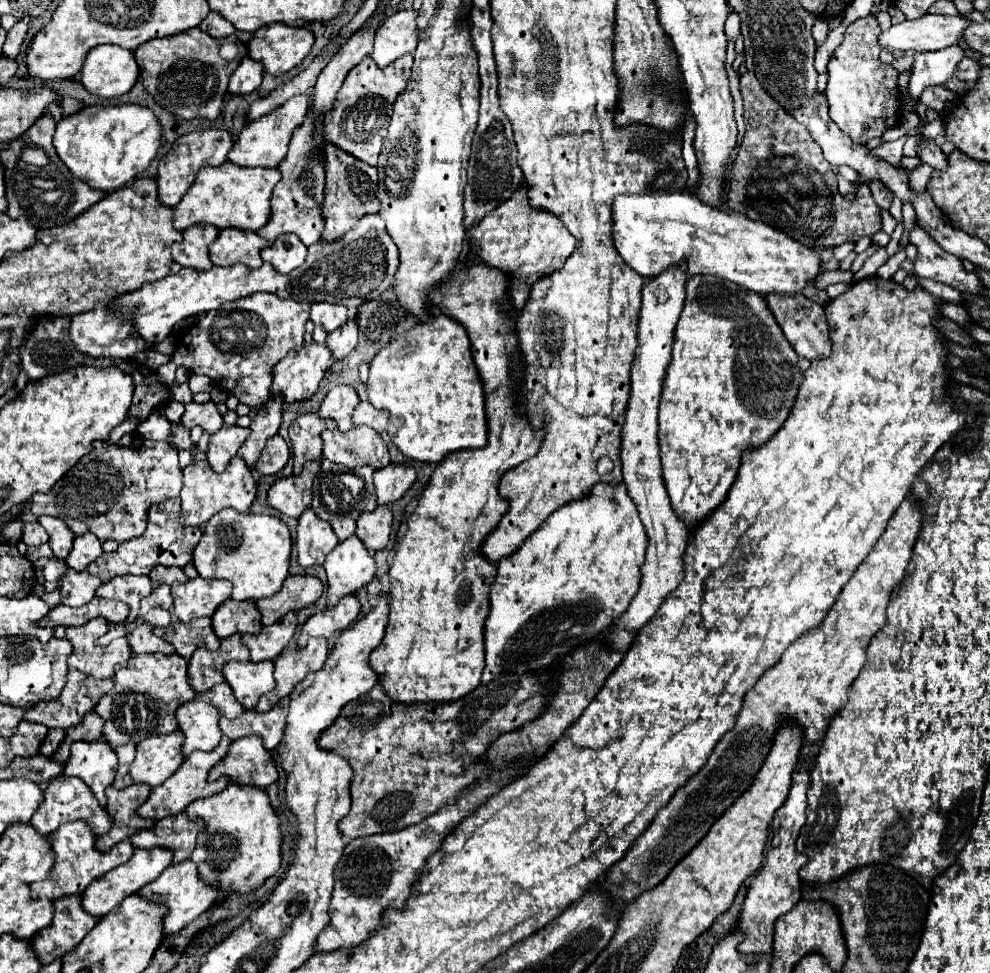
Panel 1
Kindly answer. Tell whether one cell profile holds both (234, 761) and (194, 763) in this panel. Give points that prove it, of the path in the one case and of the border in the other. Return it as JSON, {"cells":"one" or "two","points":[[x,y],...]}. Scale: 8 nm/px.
{"cells":"two","points":[[230,782],[228,776],[221,776],[215,781],[210,781],[209,774],[213,766],[227,755],[232,741]]}

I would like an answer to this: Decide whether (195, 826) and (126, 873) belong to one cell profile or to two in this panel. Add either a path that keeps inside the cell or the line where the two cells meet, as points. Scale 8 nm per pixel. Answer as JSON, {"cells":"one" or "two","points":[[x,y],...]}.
{"cells":"two","points":[[136,849],[151,849],[156,847],[170,848],[172,850],[172,853],[174,854],[174,863]]}

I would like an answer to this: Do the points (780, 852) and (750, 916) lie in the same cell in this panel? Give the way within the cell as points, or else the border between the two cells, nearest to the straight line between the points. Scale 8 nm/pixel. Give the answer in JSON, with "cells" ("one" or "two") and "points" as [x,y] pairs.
{"cells":"one","points":[[773,861],[754,898]]}

